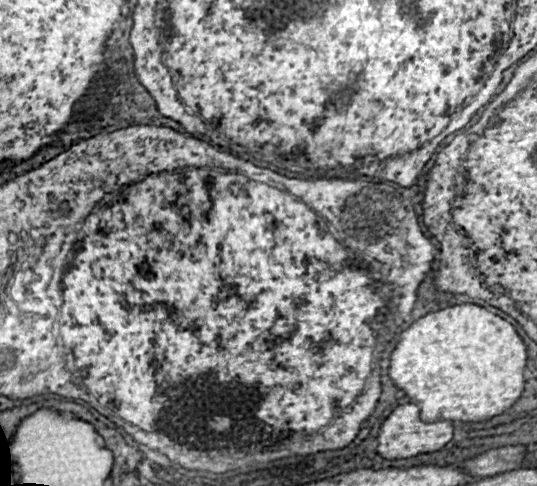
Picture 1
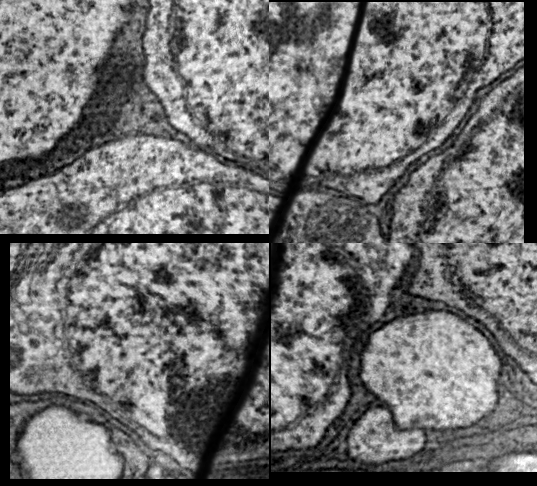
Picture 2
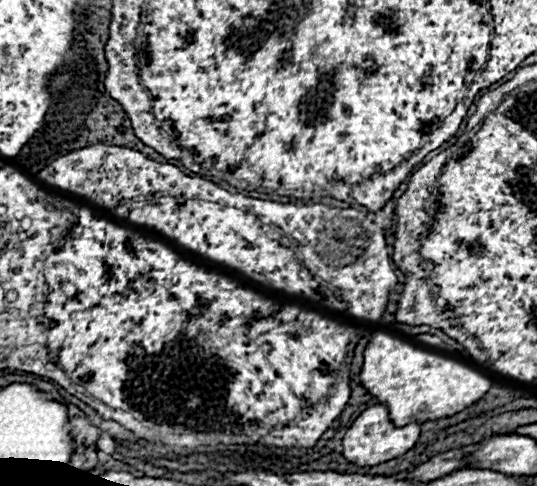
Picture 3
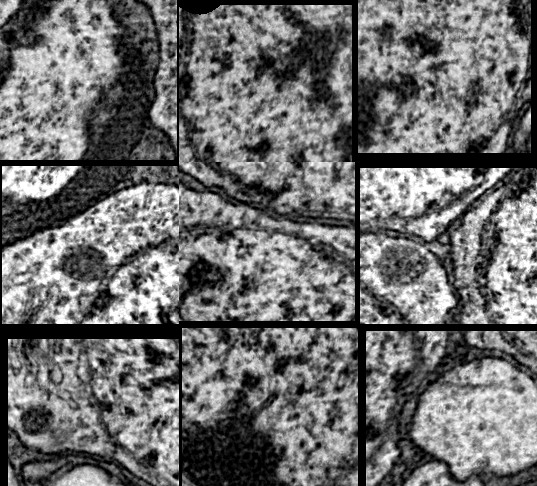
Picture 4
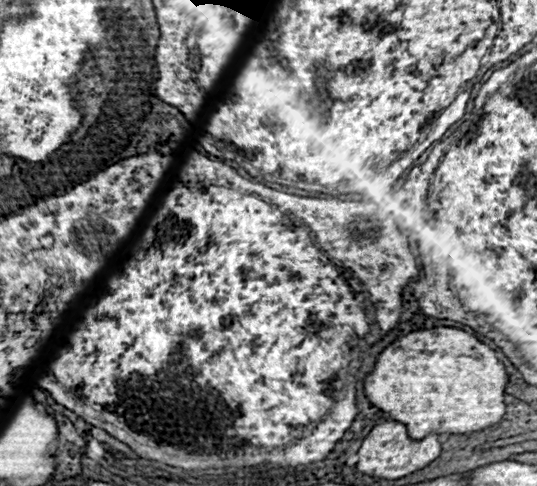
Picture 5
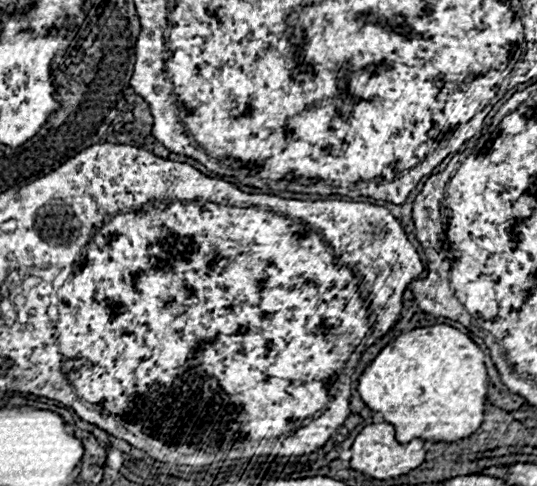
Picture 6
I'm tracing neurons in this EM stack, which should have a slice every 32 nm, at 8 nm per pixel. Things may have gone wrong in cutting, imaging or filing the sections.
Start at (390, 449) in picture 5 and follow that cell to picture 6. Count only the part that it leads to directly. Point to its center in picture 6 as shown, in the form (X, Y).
(377, 453)

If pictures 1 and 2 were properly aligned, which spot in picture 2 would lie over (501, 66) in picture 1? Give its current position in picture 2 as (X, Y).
(476, 85)

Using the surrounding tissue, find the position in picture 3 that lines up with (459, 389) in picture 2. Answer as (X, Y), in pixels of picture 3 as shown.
(455, 376)

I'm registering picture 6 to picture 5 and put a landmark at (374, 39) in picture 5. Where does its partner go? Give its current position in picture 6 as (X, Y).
(398, 43)

